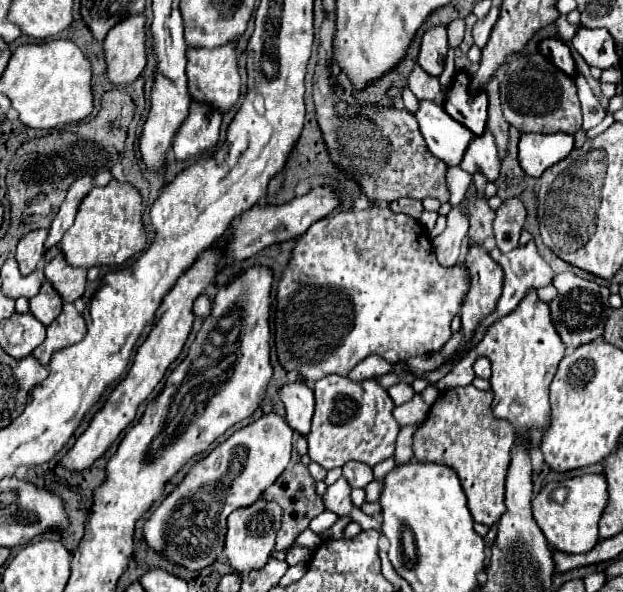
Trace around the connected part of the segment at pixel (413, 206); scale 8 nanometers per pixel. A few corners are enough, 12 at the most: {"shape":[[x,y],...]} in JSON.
{"shape":[[415,199],[391,201],[395,213],[407,213],[413,219],[423,211],[421,201]]}

